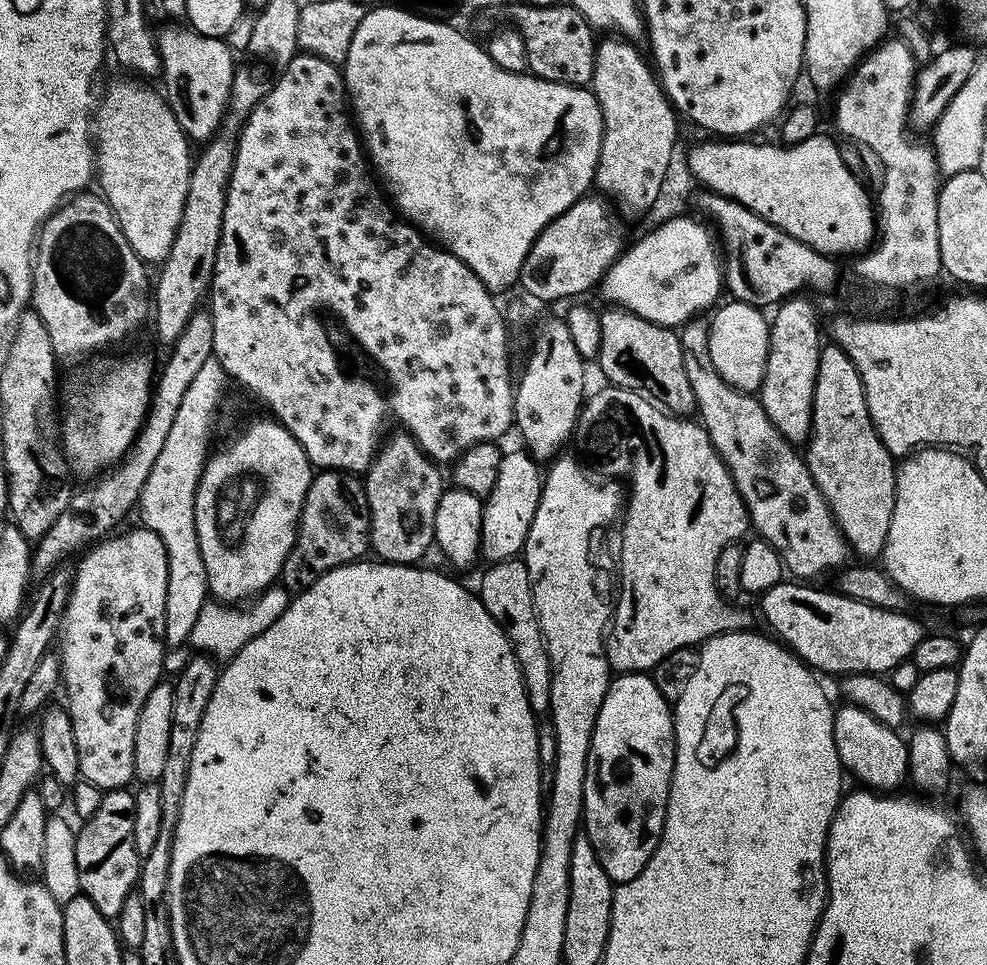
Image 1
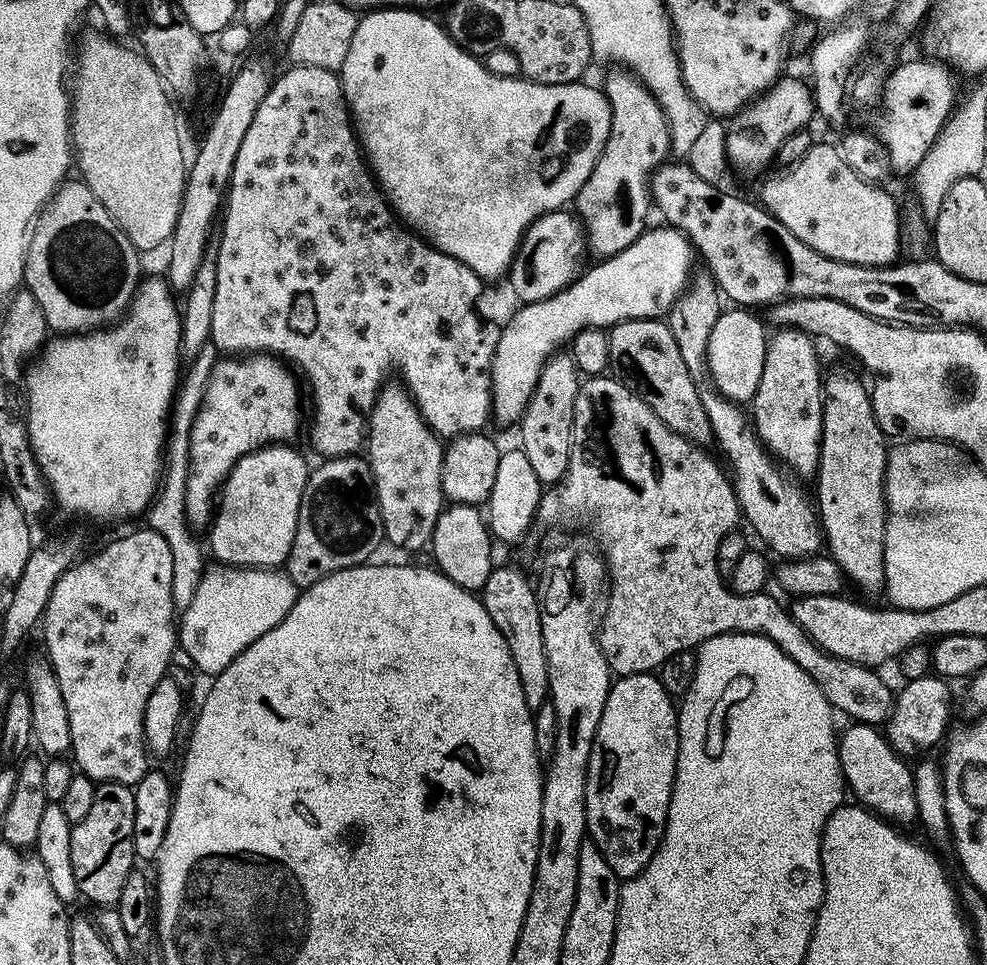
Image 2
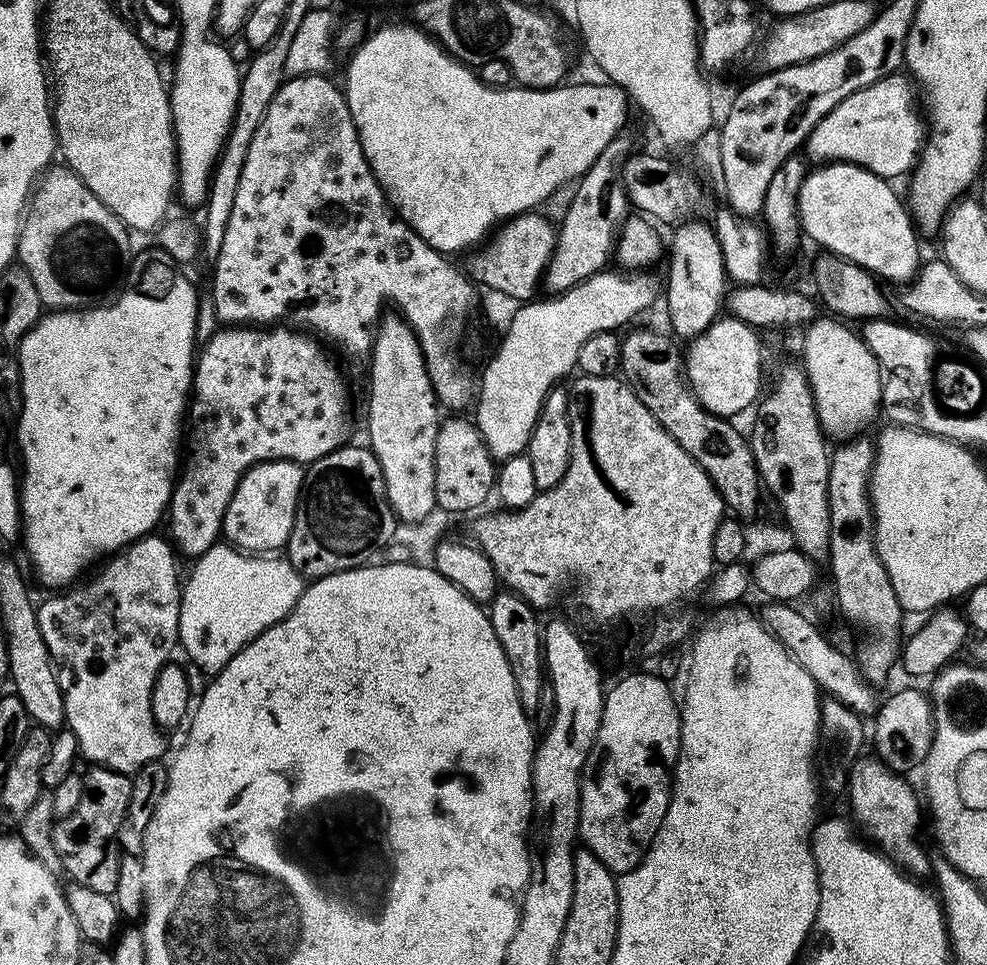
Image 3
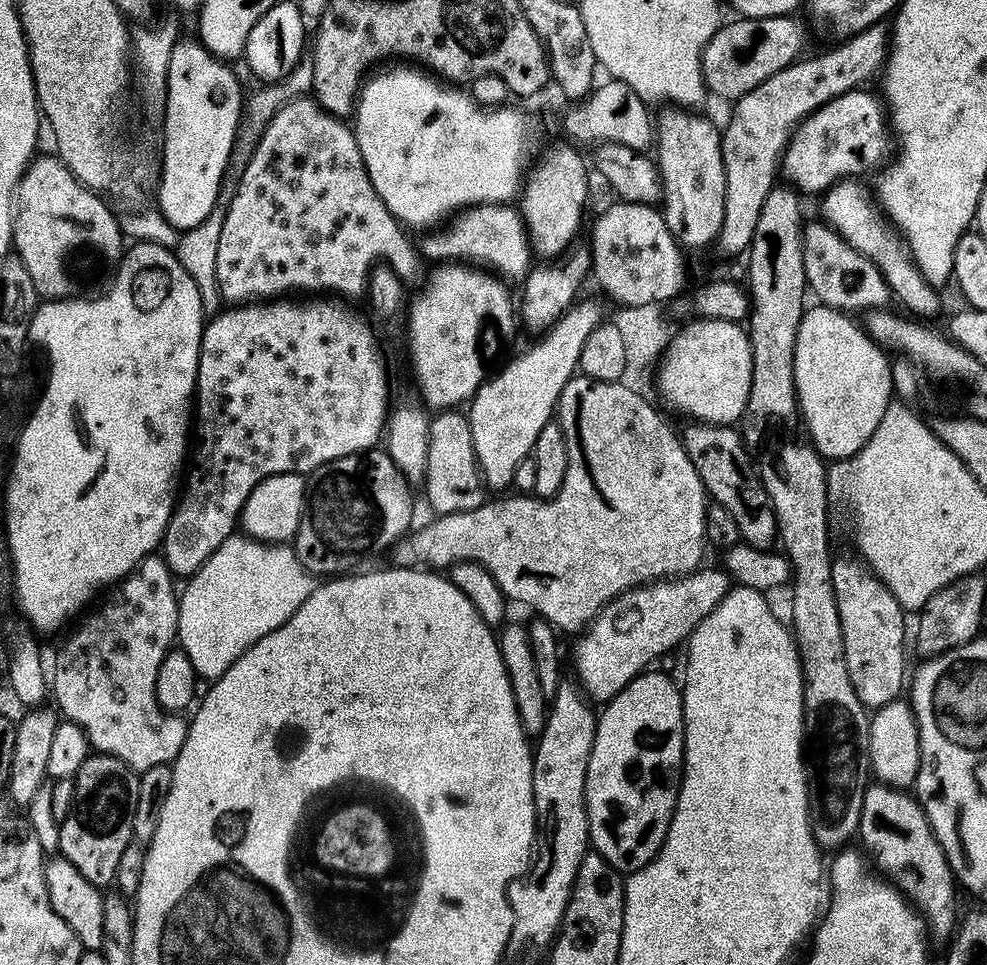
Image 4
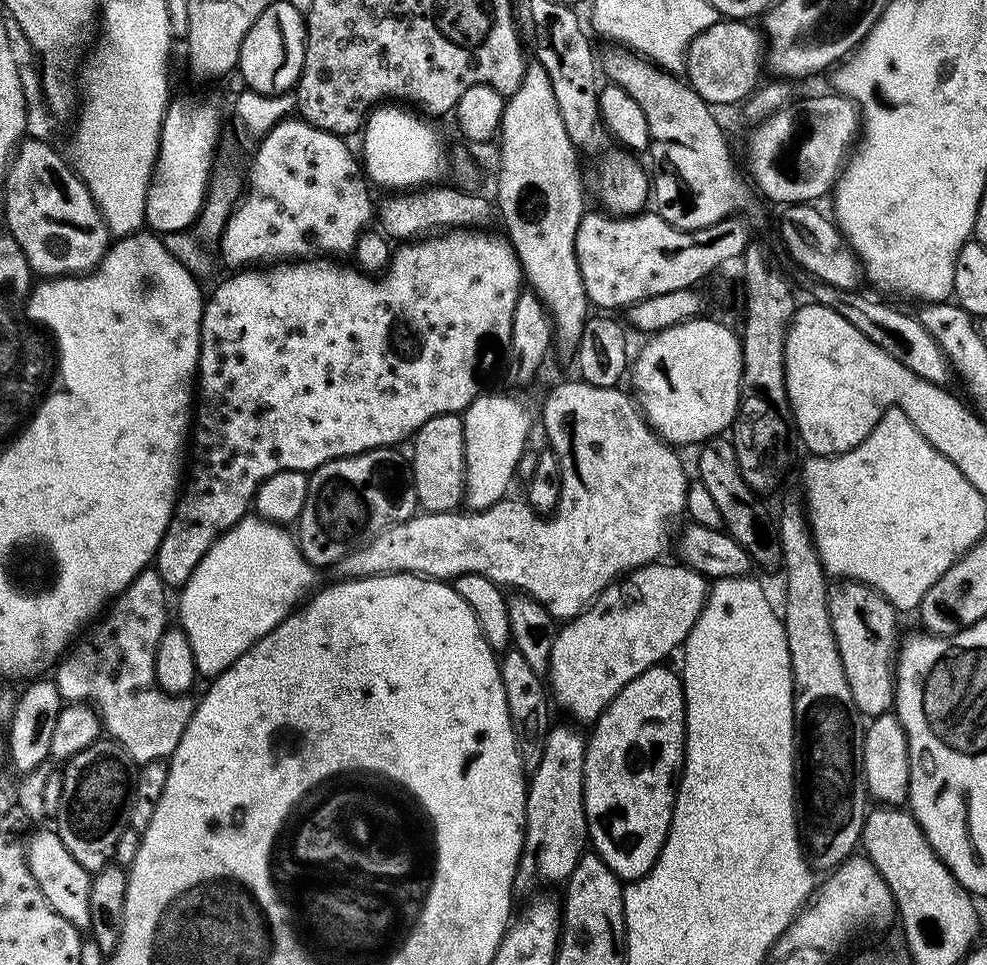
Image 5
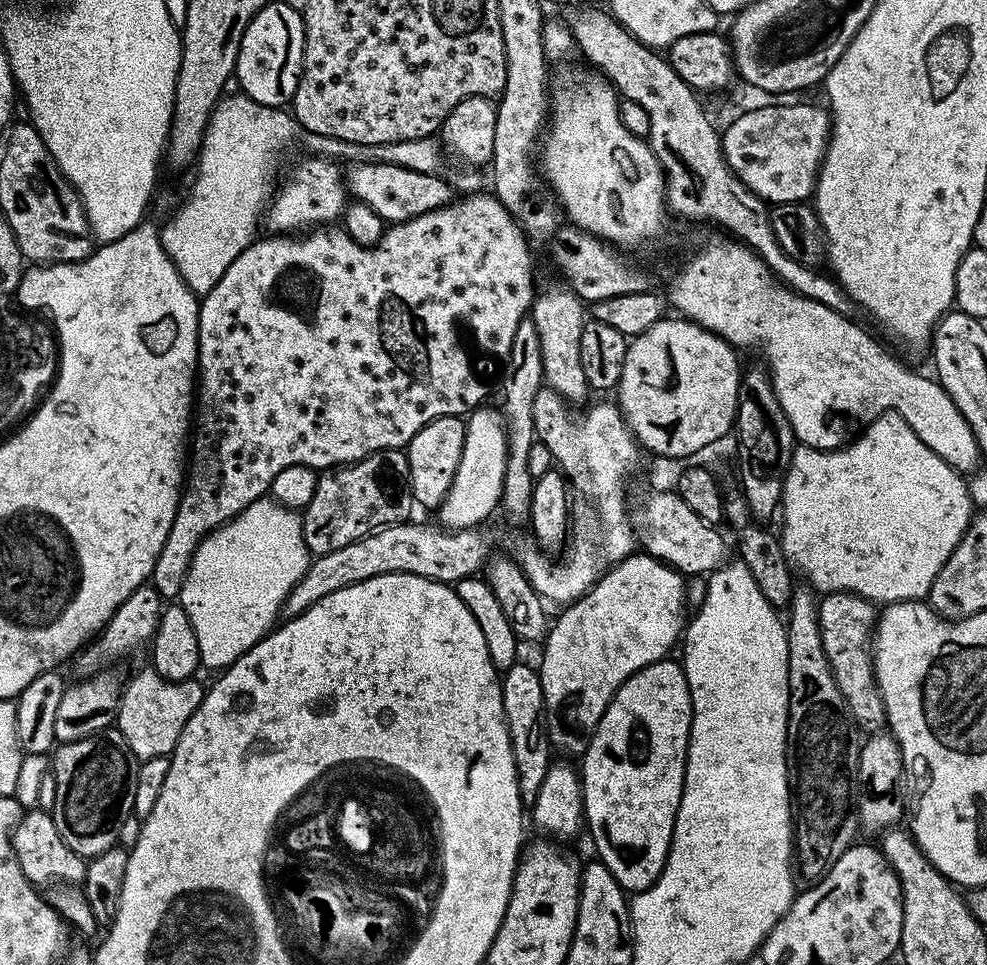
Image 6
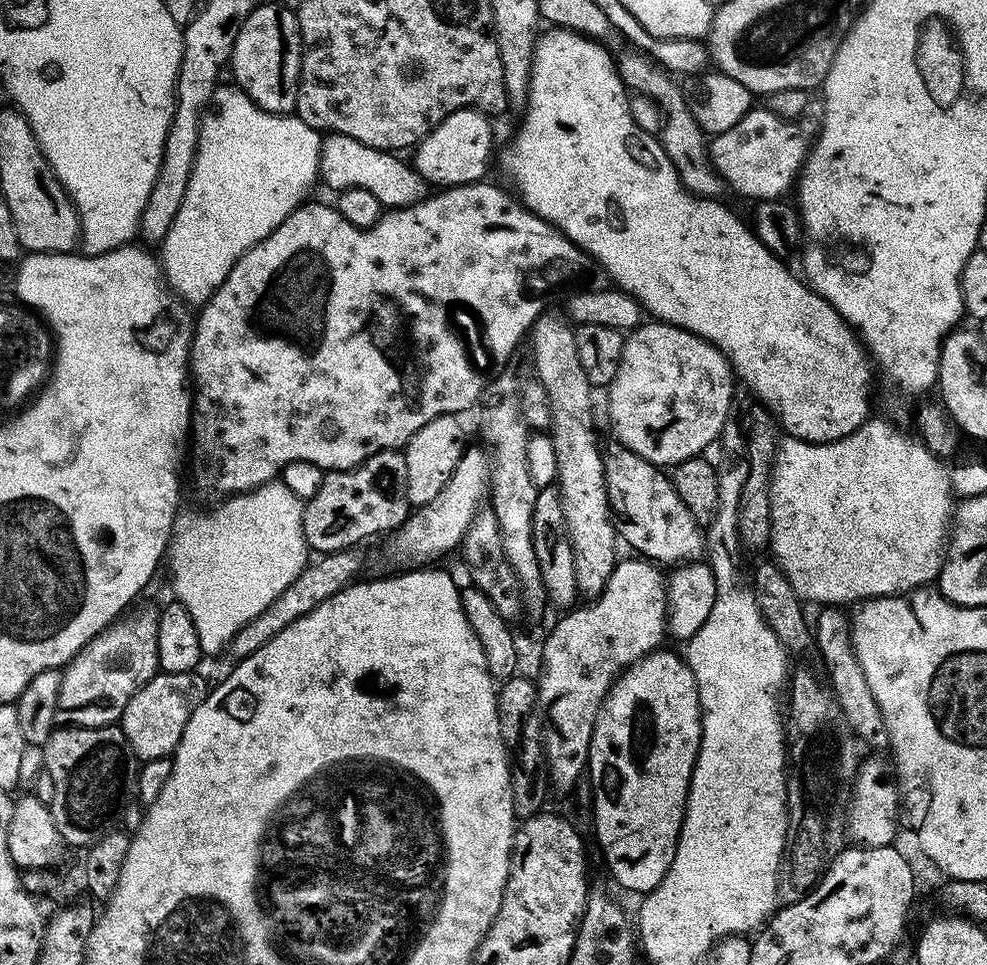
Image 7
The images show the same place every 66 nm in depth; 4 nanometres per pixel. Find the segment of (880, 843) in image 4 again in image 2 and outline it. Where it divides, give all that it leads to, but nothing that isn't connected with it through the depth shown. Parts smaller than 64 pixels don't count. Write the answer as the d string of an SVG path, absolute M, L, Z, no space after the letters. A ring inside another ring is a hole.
M857 722L849 723L849 728L839 733L838 751L840 753L840 771L844 774L844 782L849 793L852 792L857 801L869 812L874 812L881 816L883 820L889 821L897 826L904 824L915 825L917 823L916 802L915 802L915 780L913 769L909 761L890 746L887 735L879 727Z

